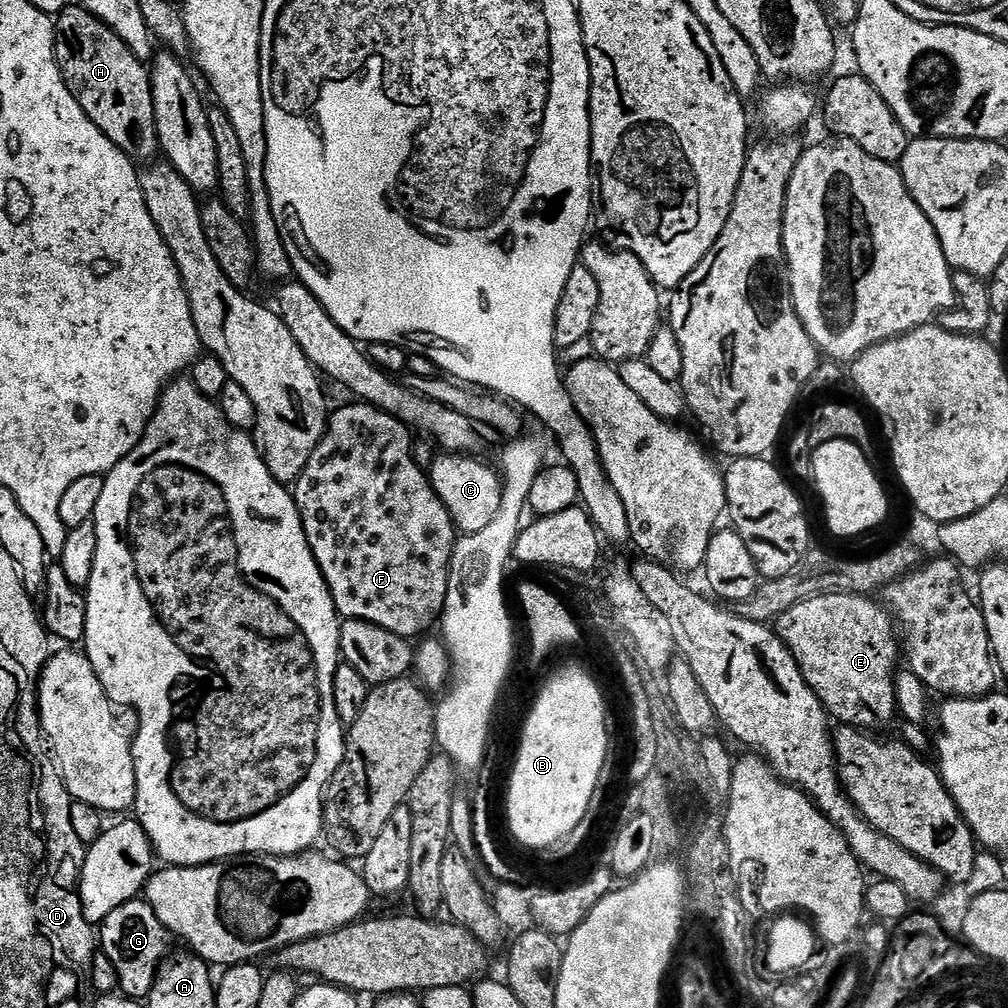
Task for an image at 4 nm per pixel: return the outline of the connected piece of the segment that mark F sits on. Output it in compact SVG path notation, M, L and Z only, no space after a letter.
M351 402L345 408L340 408L328 417L328 427L324 430L324 436L318 442L314 454L310 454L310 462L306 462L306 470L297 478L294 485L294 495L298 514L302 518L302 526L306 534L306 542L322 570L322 578L334 598L334 606L337 613L344 620L361 620L370 622L374 626L382 626L382 630L390 630L390 634L398 634L405 638L412 636L423 637L431 624L439 621L446 602L448 593L448 571L452 561L452 551L458 539L458 529L453 524L446 506L438 498L438 494L432 488L429 473L420 469L416 456L412 453L412 436L407 424L403 424L398 418L386 414L381 408L363 402Z

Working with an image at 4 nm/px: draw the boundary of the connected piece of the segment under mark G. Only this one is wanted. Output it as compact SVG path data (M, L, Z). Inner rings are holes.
M137 898L118 906L114 914L104 919L98 928L98 944L106 958L110 958L119 980L119 991L129 998L146 998L154 986L158 966L170 951L170 933L154 914L147 900Z

